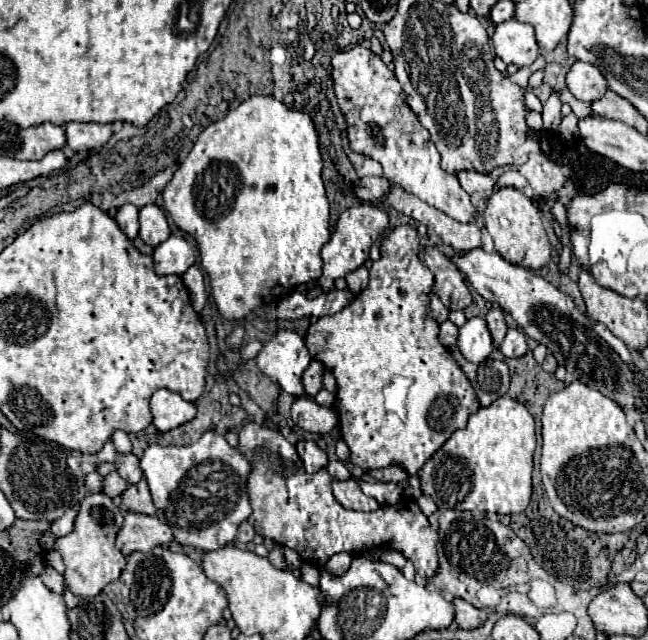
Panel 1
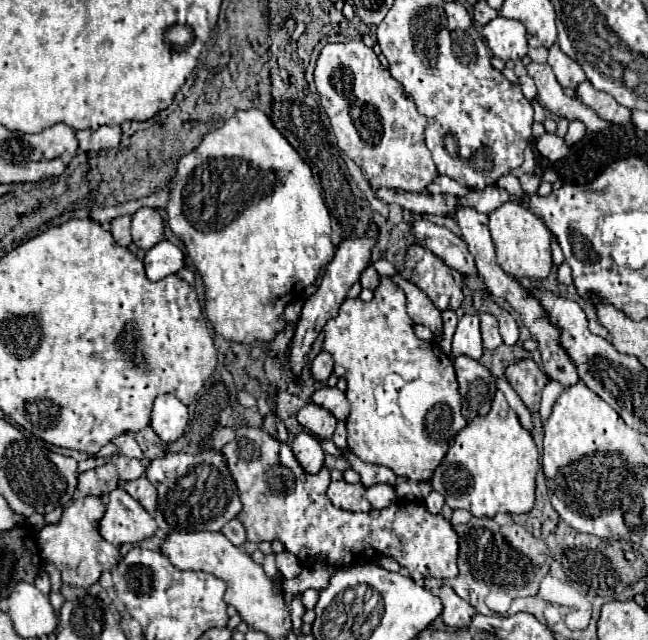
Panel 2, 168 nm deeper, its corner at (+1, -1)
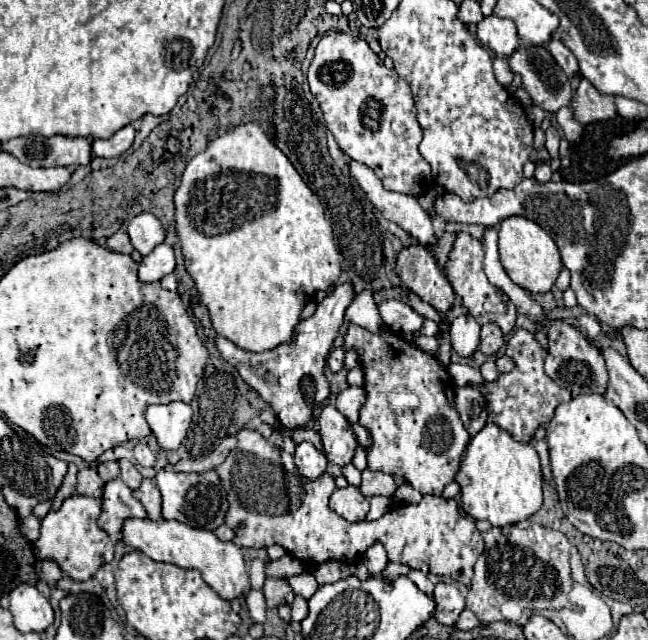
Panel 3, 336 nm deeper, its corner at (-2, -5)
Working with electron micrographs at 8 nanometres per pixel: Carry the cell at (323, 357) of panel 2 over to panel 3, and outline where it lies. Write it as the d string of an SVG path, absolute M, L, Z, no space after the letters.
M341 347L335 349L335 351L331 351L331 355L329 355L329 359L327 359L327 367L329 367L333 373L337 373L337 371L343 369L343 355L345 355L345 351L341 351Z

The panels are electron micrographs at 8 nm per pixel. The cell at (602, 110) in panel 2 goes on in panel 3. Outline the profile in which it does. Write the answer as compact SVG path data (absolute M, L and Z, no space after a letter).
M585 77L575 91L571 107L575 111L575 119L581 125L589 125L593 121L609 121L617 117L615 99L611 95L601 95Z

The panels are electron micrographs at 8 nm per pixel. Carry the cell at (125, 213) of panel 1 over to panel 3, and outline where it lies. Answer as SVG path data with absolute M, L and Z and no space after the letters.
M117 231L115 235L111 235L109 239L107 239L107 247L109 249L113 249L113 251L117 251L117 253L127 253L127 255L131 255L133 253L133 245L131 245L131 241L129 241L129 235L127 235L127 231Z

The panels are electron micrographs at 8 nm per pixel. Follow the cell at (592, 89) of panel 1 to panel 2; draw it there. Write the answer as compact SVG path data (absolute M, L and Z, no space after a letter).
M554 43L554 47L548 49L548 63L556 73L556 79L562 87L572 87L576 89L578 83L586 81L584 71L580 69L578 63L574 63L574 59L570 59L566 53L560 51L558 43Z

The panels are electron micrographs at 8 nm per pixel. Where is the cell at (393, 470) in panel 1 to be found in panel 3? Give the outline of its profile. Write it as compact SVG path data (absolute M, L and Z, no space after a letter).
M363 471L363 481L361 481L361 493L365 497L373 497L373 495L385 495L385 497L393 497L397 485L393 481L393 477L389 473L383 471Z

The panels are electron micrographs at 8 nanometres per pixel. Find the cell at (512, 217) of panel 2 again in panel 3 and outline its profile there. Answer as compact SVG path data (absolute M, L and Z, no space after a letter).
M521 215L507 217L499 223L499 259L511 281L531 293L551 291L563 267L555 241L543 231L541 225Z

